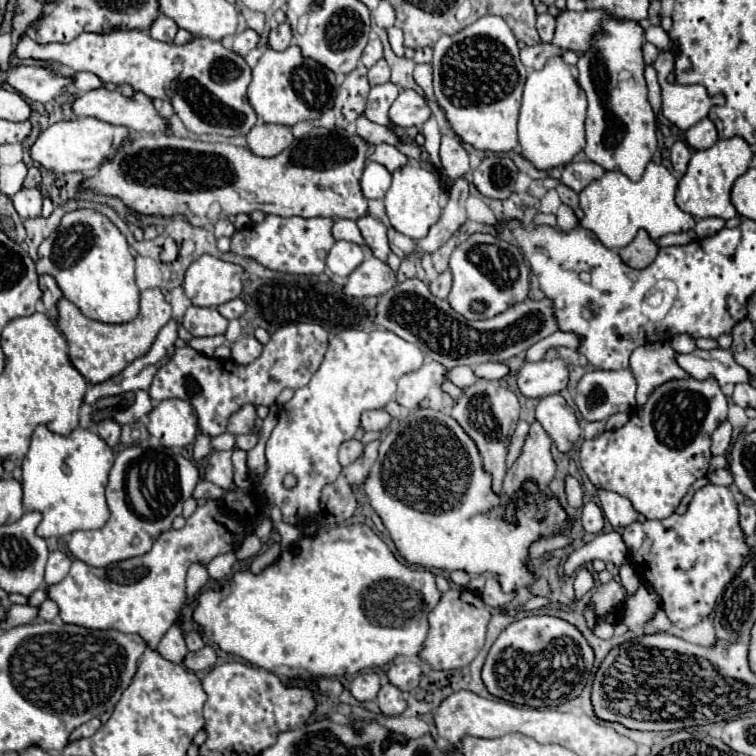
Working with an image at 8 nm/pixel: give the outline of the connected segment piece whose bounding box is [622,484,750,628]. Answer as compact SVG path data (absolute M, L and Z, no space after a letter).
M706 484L698 488L692 496L686 514L672 514L664 520L634 522L624 528L622 536L628 546L630 562L640 572L642 580L646 580L646 584L652 586L654 592L660 596L662 610L676 628L690 628L700 620L708 618L716 606L716 600L726 590L726 584L730 584L734 574L742 568L744 558L750 554L750 546L746 544L746 536L740 526L738 504L726 486L716 484Z

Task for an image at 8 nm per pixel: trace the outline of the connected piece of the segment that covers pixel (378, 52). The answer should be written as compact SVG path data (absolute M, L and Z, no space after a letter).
M372 36L372 40L368 42L368 46L366 46L364 54L362 54L362 62L364 62L366 68L370 68L370 66L374 66L380 58L382 58L382 44L380 44L380 40L378 40L376 36Z

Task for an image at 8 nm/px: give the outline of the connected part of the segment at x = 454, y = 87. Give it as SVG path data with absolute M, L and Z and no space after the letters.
M482 16L480 20L466 26L454 36L442 36L434 46L432 68L434 68L436 102L444 108L450 128L462 142L468 142L478 150L490 150L490 152L510 152L518 148L516 122L528 72L518 58L516 38L500 16Z

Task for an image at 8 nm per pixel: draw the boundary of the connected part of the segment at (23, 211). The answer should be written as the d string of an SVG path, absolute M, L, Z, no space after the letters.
M22 188L12 196L12 202L22 220L36 218L42 212L42 194L38 188Z

